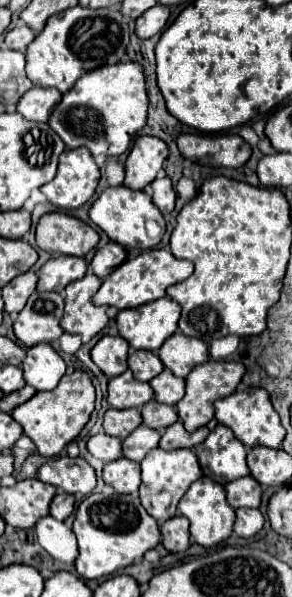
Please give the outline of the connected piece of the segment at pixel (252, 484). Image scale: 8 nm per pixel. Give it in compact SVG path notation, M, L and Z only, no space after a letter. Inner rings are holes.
M251 475L227 483L225 493L227 493L227 501L233 509L259 507L259 503L261 503L261 485Z

